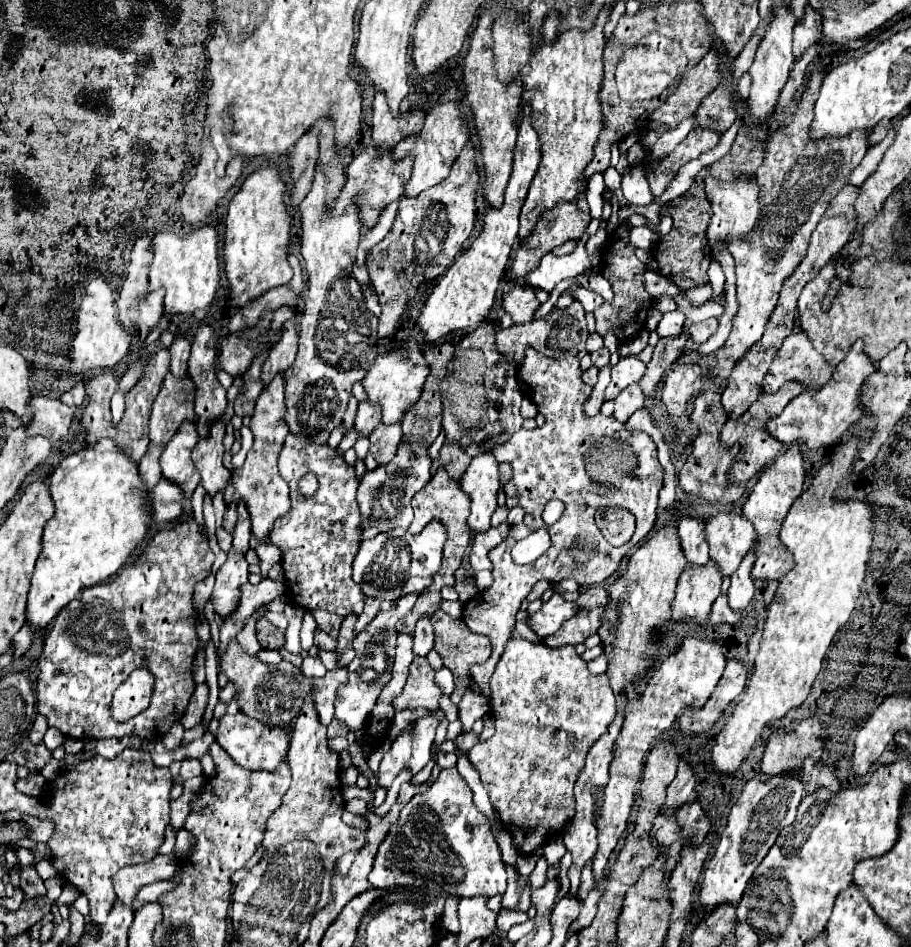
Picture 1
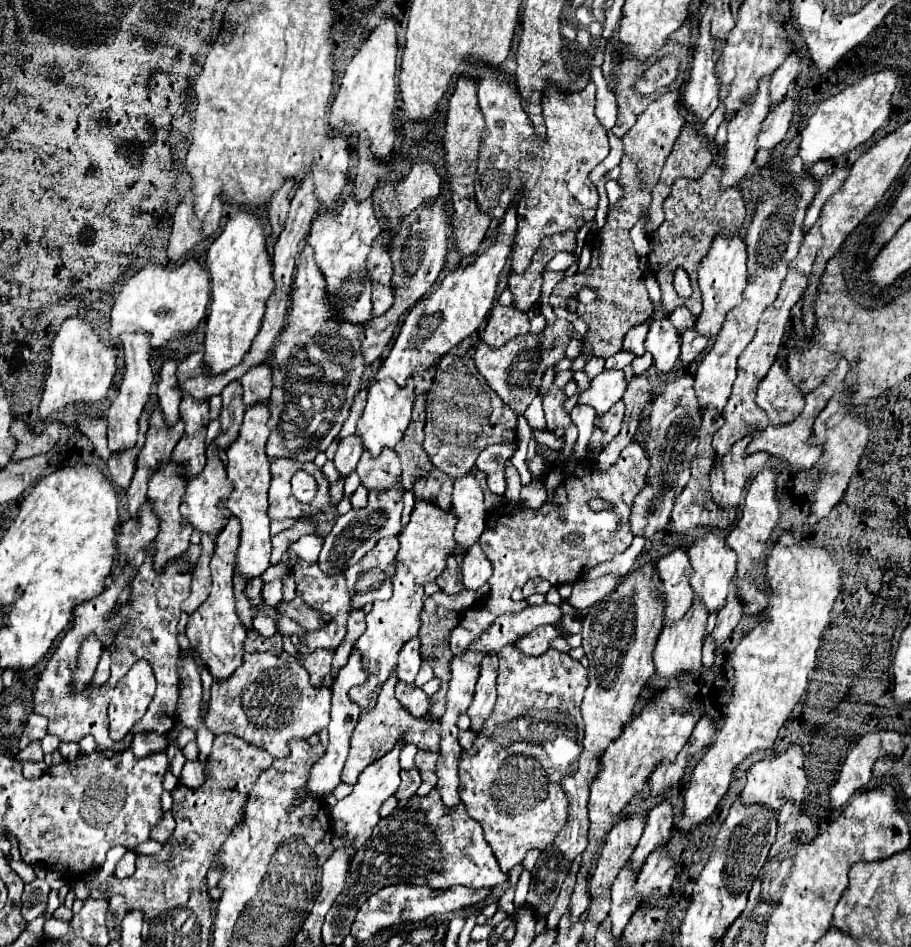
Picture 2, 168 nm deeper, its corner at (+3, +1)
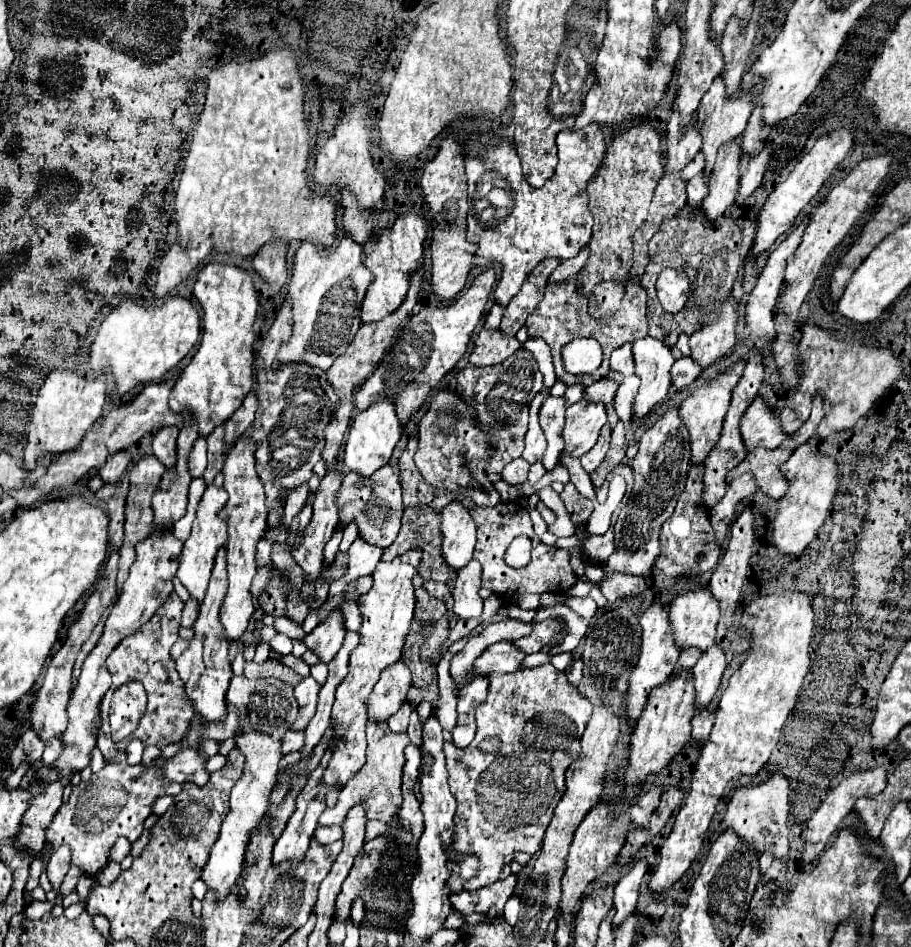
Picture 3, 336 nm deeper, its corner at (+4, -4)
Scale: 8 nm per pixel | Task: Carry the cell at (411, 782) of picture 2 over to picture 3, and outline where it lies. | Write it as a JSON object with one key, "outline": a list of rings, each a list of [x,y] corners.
{"outline":[[[369,723],[367,725],[367,763],[363,765],[361,773],[357,773],[353,777],[353,781],[349,781],[341,791],[339,791],[339,799],[335,807],[327,807],[321,817],[319,817],[319,825],[321,827],[331,827],[331,825],[341,825],[341,821],[345,821],[345,813],[349,813],[349,809],[357,803],[357,801],[365,801],[365,809],[369,807],[369,819],[377,819],[377,821],[385,821],[387,825],[395,825],[397,819],[397,811],[401,807],[401,773],[403,773],[403,765],[405,765],[405,755],[403,749],[409,745],[409,737],[407,735],[399,735],[399,733],[391,733],[387,729],[385,723],[375,725]]]}

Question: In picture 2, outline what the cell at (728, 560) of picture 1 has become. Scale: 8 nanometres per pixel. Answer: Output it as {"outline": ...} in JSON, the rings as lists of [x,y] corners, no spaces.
{"outline":[[[708,532],[704,538],[696,540],[690,550],[688,550],[694,574],[690,576],[690,584],[694,588],[694,594],[700,596],[708,608],[708,612],[714,612],[718,608],[722,608],[722,604],[726,602],[726,594],[728,594],[728,584],[736,574],[736,556],[734,550],[726,544],[726,534],[712,534]]]}

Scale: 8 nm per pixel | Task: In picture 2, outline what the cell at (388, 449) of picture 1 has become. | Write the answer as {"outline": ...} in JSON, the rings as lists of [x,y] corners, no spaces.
{"outline":[[[386,448],[386,452],[380,452],[380,456],[376,458],[372,458],[370,452],[364,452],[356,472],[360,476],[360,482],[368,490],[386,490],[398,480],[402,468],[398,462],[398,454],[392,448]]]}

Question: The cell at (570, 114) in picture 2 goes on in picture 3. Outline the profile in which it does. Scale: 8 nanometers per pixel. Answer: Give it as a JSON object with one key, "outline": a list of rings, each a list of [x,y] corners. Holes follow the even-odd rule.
{"outline":[[[589,125],[589,127],[585,127],[585,129],[581,129],[581,131],[571,131],[571,129],[565,129],[565,131],[561,131],[559,135],[557,135],[557,147],[559,147],[559,163],[557,163],[557,169],[555,169],[555,175],[541,187],[541,189],[535,189],[535,187],[529,187],[527,185],[527,181],[523,179],[523,173],[521,173],[521,163],[519,163],[519,157],[517,157],[517,151],[515,151],[515,147],[513,145],[509,145],[507,143],[507,139],[497,139],[497,137],[493,137],[495,141],[501,141],[499,145],[489,145],[489,143],[481,143],[481,141],[485,141],[485,139],[491,139],[491,137],[483,137],[483,135],[479,135],[479,133],[473,133],[471,135],[471,139],[469,139],[469,143],[467,143],[467,151],[469,151],[469,157],[465,159],[465,171],[467,171],[467,185],[469,185],[469,215],[467,215],[467,237],[469,237],[469,243],[475,243],[477,245],[477,257],[481,259],[481,263],[475,263],[475,267],[487,267],[489,263],[497,263],[497,265],[501,265],[501,277],[499,277],[499,281],[497,281],[497,287],[495,287],[495,293],[493,293],[493,297],[495,297],[495,303],[497,305],[501,305],[501,307],[507,307],[509,305],[509,301],[511,301],[511,297],[513,295],[517,295],[519,293],[519,289],[521,289],[521,285],[523,285],[523,281],[527,279],[527,275],[541,263],[541,261],[545,261],[545,259],[549,259],[549,257],[557,257],[557,259],[571,259],[571,257],[575,257],[583,247],[587,247],[589,245],[589,239],[591,239],[591,227],[593,227],[593,217],[591,217],[591,213],[589,213],[589,207],[587,207],[587,193],[585,193],[585,189],[587,189],[587,183],[589,183],[589,179],[597,173],[597,169],[599,169],[599,165],[601,165],[601,161],[603,161],[603,157],[605,157],[605,149],[607,149],[607,145],[605,145],[605,137],[603,137],[603,131],[601,131],[601,127],[597,127],[597,125]],[[505,195],[509,195],[507,197],[507,201],[511,201],[511,207],[505,207],[505,213],[501,215],[501,217],[495,217],[495,213],[497,213],[497,203],[495,203],[495,197],[505,197]]]}

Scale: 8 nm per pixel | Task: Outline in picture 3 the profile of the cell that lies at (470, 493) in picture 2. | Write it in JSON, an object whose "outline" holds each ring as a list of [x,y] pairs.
{"outline":[[[453,501],[441,511],[441,555],[451,569],[463,569],[475,549],[475,523],[461,503]]]}

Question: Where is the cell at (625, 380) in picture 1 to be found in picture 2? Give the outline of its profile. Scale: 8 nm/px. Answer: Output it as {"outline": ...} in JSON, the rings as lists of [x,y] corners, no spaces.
{"outline":[[[602,370],[592,382],[586,392],[580,394],[580,404],[588,404],[596,408],[598,414],[604,414],[610,410],[614,402],[622,398],[626,392],[626,378],[622,370]]]}

